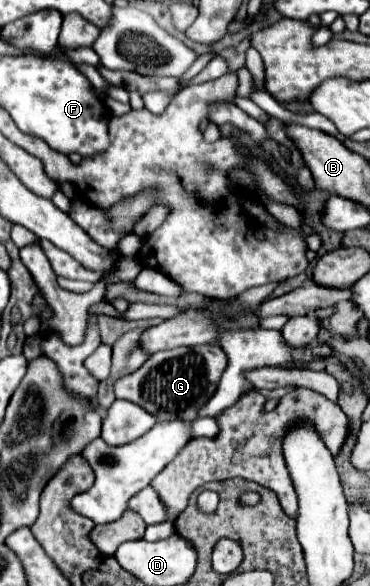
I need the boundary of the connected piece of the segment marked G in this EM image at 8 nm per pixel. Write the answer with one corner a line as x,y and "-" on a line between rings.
197,345
197,347
177,347
173,351
159,351
145,361
137,373
131,373
117,381
115,395
117,399
127,399
131,403
141,405
149,413
153,413
159,421
183,419
191,421
197,415
197,409
213,397
219,379
227,367
227,355
223,349
215,345

